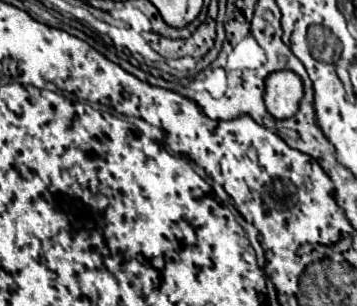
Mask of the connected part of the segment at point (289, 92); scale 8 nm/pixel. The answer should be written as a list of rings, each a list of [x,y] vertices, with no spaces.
[[[275,71],[265,79],[265,107],[275,119],[287,119],[299,109],[303,83],[293,71]]]

